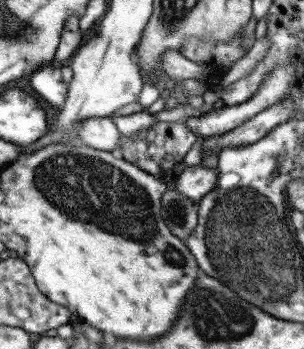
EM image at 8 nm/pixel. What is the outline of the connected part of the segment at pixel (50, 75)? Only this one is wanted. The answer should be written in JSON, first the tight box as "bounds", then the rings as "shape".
{"bounds":[30,66,69,109],"shape":[[[60,66],[54,68],[40,68],[33,72],[30,77],[30,85],[32,89],[40,95],[40,99],[44,99],[50,107],[60,109],[65,102],[69,85],[62,78]]]}

